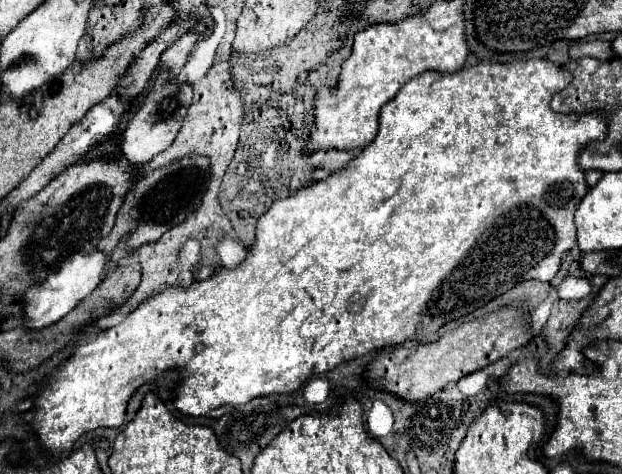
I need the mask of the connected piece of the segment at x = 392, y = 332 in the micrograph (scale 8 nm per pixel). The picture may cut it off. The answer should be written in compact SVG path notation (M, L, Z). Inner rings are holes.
M528 59L514 63L478 63L474 67L460 69L452 75L442 75L436 71L426 71L410 79L396 97L380 109L378 135L370 145L366 145L346 167L334 171L324 181L310 183L298 189L286 199L278 199L270 205L266 215L256 223L256 241L250 247L246 259L234 267L216 267L206 279L194 277L190 285L164 285L148 299L144 299L138 309L126 315L126 319L106 331L100 331L92 341L78 345L76 353L66 359L52 375L44 377L46 387L38 389L38 399L34 401L34 419L30 427L38 435L40 447L46 455L56 457L72 447L72 443L98 427L120 427L126 417L126 405L138 387L152 381L154 375L166 373L170 369L178 371L178 385L172 395L176 409L182 415L192 417L222 417L226 411L252 401L254 397L284 395L298 391L304 381L332 371L340 363L352 361L356 357L368 355L384 347L396 347L404 343L424 343L426 337L434 335L444 323L460 319L490 299L506 293L516 283L526 279L550 281L562 261L562 253L576 243L574 227L574 207L586 195L588 185L584 181L584 171L578 167L578 155L582 147L598 137L606 137L606 119L600 113L570 113L558 115L550 109L552 95L562 91L572 79L560 65L548 59Z

